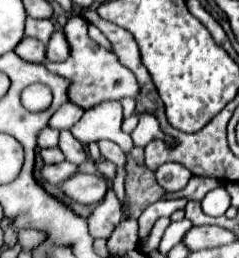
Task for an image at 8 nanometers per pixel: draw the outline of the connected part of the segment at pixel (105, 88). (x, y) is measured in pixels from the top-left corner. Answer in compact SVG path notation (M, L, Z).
M69 17L67 25L63 27L63 33L69 41L71 47L71 55L69 59L55 63L55 65L47 65L47 69L63 79L69 81L69 101L73 101L75 105L79 105L81 109L91 109L97 103L103 103L105 99L137 99L139 95L139 83L133 77L133 73L119 63L117 55L113 51L107 51L105 47L97 45L95 41L91 41L91 37L87 35L87 21L81 17Z

